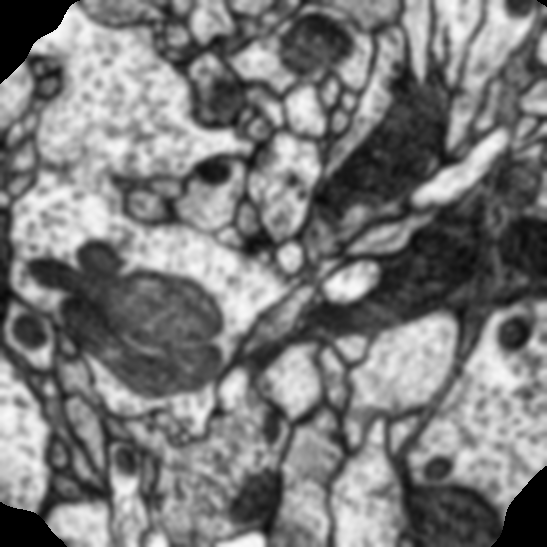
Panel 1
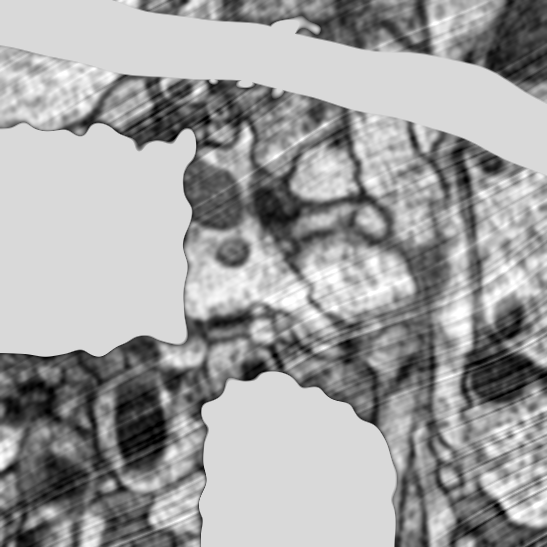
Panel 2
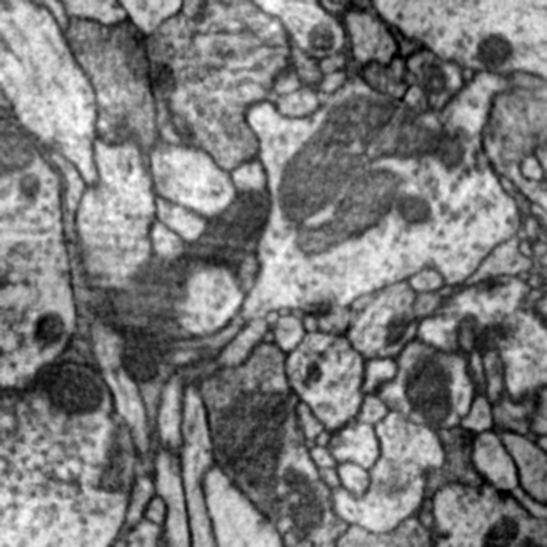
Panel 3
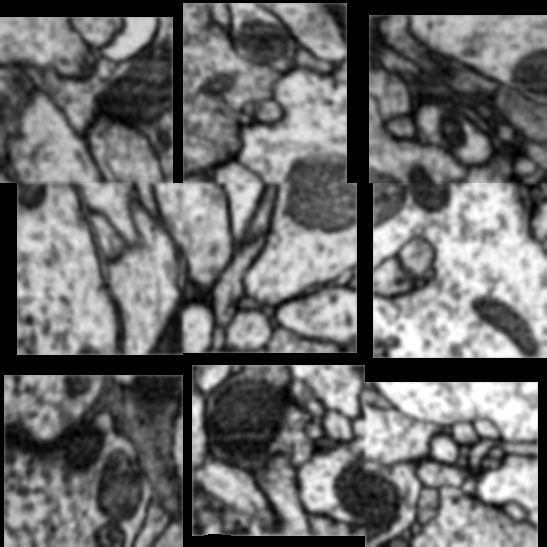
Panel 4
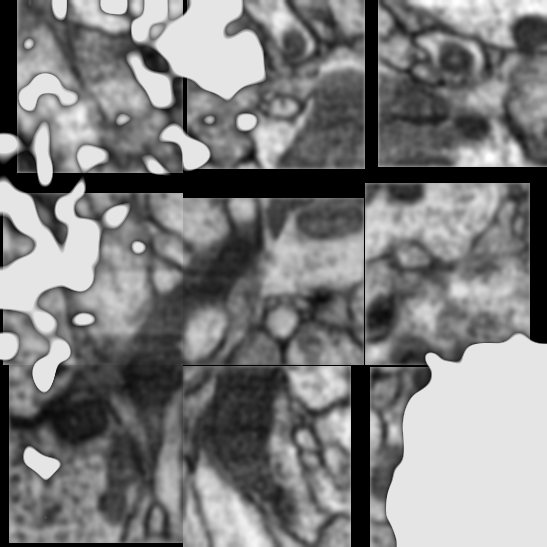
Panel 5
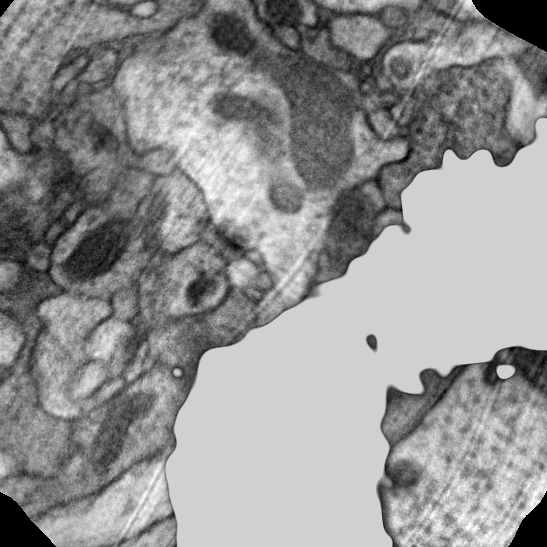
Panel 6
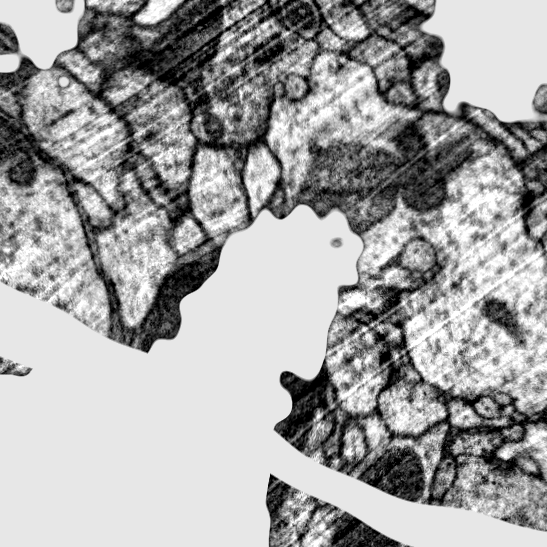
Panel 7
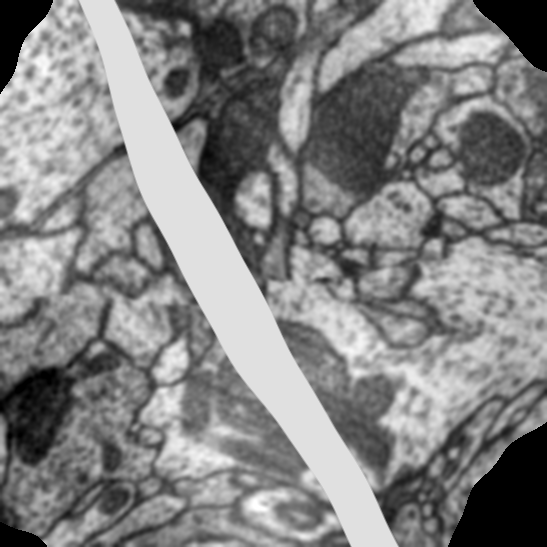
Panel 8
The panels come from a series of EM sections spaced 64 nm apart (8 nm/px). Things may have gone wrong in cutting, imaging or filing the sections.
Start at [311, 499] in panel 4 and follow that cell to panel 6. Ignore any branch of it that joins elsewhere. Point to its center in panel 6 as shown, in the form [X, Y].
[68, 319]

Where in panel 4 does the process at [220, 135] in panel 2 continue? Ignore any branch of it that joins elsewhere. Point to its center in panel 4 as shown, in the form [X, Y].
[269, 111]

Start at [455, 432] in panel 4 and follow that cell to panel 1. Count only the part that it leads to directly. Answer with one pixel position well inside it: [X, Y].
[177, 36]

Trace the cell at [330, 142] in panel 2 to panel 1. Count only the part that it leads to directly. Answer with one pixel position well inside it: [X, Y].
[290, 377]

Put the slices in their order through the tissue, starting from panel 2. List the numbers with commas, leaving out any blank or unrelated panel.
2, 6, 3, 5, 1, 8, 7, 4

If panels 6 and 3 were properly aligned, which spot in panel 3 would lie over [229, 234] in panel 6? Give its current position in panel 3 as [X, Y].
[325, 307]

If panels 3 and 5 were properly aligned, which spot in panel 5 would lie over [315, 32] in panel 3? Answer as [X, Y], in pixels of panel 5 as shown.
[288, 41]

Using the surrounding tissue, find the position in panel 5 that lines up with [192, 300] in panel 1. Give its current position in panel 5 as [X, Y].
[338, 224]

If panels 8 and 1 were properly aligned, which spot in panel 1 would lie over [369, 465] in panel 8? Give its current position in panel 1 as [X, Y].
[45, 281]

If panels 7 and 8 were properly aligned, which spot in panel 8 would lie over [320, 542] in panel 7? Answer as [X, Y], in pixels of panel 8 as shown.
[452, 108]

